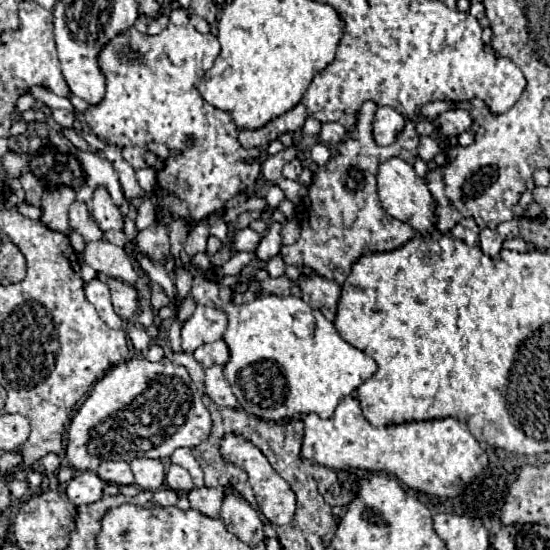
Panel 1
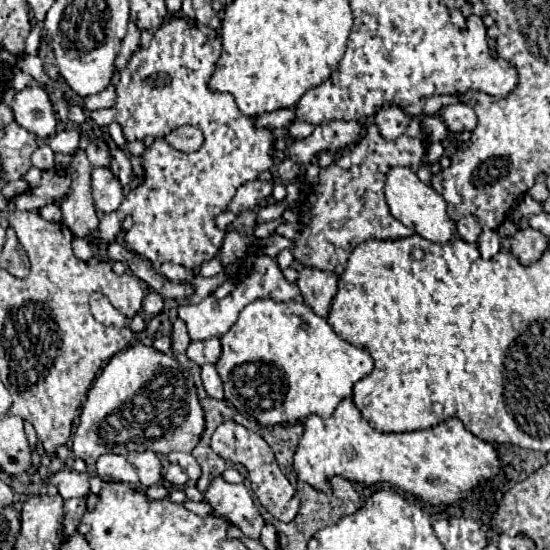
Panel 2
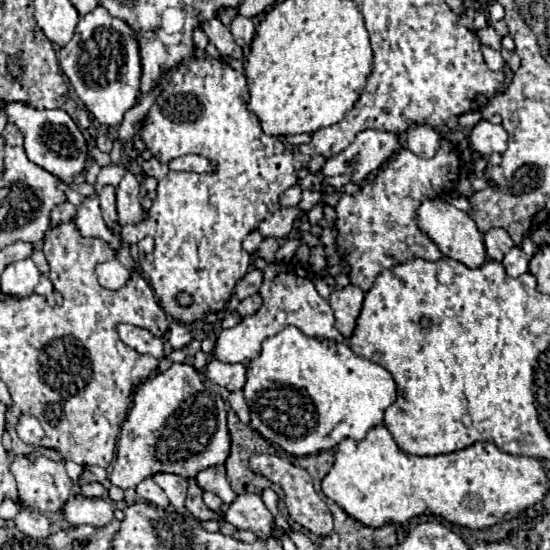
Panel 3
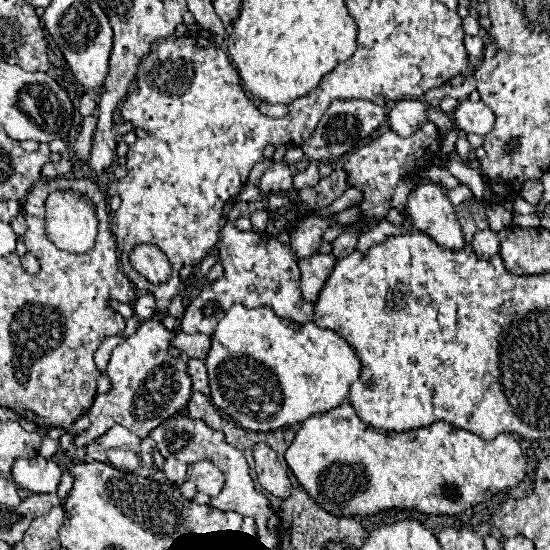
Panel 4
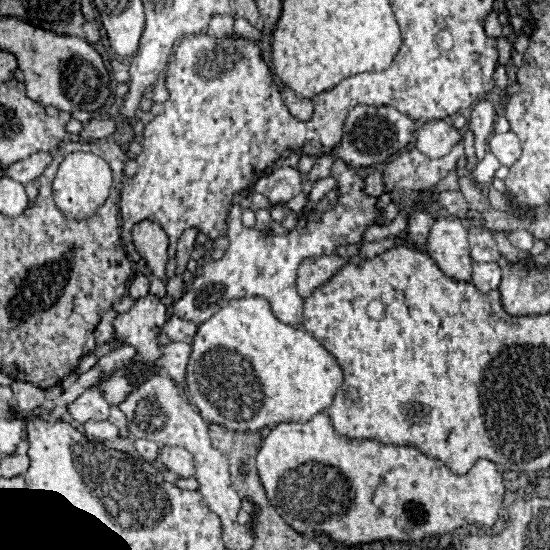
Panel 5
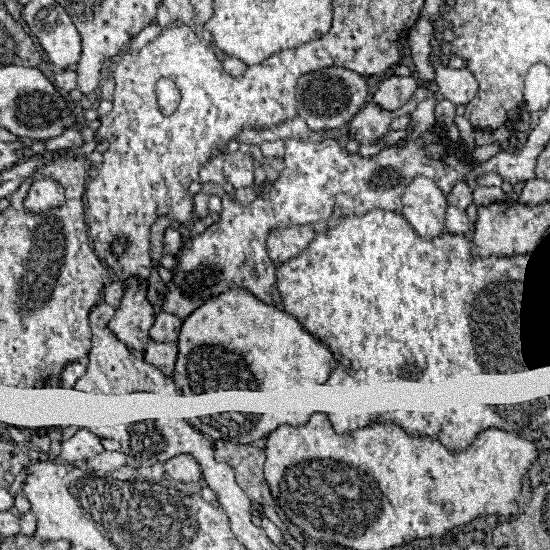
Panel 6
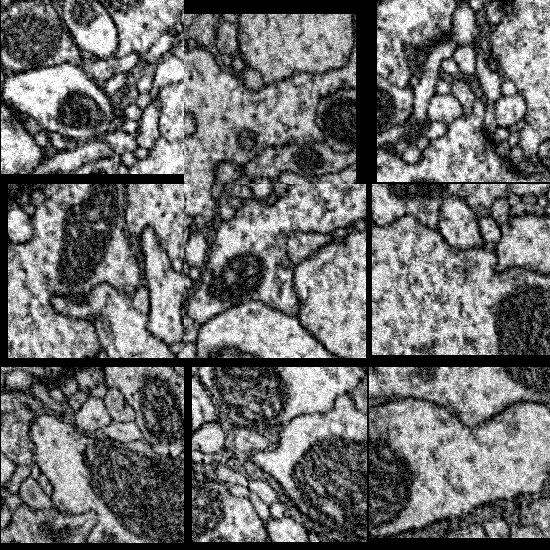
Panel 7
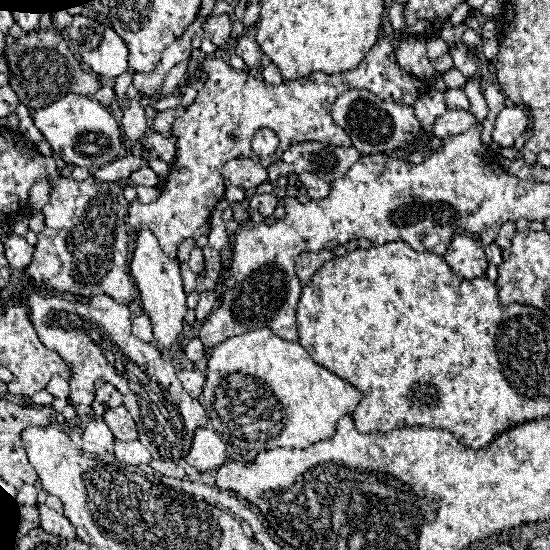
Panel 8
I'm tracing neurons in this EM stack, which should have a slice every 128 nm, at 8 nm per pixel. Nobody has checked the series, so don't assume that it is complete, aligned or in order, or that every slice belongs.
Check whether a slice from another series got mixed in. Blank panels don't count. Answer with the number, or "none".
none

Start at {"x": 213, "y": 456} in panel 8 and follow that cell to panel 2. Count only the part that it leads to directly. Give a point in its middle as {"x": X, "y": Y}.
{"x": 234, "y": 501}

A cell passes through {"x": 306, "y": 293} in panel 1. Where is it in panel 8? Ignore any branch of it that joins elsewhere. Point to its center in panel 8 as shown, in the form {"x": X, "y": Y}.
{"x": 307, "y": 264}

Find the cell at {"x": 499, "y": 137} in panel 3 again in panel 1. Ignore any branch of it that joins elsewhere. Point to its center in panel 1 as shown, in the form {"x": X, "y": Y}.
{"x": 456, "y": 122}

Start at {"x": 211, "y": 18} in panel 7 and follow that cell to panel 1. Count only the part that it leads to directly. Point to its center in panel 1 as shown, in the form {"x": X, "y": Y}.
{"x": 206, "y": 9}

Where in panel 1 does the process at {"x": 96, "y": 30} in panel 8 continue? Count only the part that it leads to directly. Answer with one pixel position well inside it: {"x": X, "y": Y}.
{"x": 98, "y": 4}

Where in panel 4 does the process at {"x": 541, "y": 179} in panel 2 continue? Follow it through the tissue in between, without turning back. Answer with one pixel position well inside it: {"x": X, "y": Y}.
{"x": 533, "y": 191}

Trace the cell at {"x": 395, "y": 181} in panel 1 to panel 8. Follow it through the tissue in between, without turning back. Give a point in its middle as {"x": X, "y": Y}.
{"x": 467, "y": 257}

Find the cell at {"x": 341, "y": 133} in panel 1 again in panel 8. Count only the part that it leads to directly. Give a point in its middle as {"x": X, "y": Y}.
{"x": 376, "y": 126}

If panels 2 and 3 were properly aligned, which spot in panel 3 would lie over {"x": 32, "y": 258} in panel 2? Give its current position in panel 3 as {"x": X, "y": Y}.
{"x": 61, "y": 292}

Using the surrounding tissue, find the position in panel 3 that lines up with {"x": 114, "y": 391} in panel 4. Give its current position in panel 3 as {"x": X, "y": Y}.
{"x": 147, "y": 423}

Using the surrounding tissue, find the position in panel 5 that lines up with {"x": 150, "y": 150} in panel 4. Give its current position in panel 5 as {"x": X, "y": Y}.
{"x": 170, "y": 133}

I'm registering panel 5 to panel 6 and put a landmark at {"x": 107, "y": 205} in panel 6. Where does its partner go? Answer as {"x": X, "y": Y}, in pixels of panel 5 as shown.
{"x": 144, "y": 198}

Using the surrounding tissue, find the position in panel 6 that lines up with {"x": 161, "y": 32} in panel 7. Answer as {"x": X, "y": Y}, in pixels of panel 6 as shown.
{"x": 128, "y": 31}

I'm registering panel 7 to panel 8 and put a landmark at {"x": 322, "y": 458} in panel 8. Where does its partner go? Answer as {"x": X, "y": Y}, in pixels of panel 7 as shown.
{"x": 321, "y": 434}

